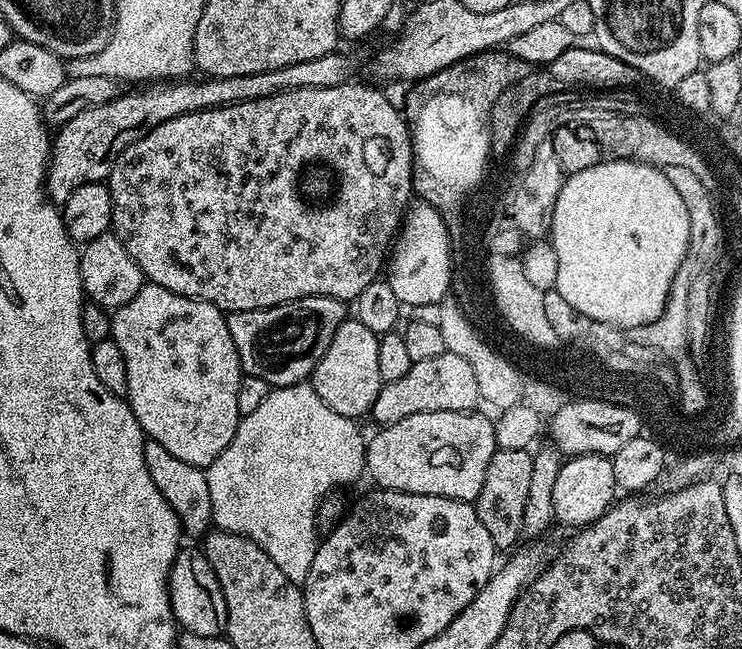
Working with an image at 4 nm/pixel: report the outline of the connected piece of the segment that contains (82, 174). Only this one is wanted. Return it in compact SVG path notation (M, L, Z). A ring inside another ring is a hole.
M337 50L322 54L322 58L310 58L310 62L294 62L278 70L258 70L258 74L234 74L233 76L213 76L211 78L181 78L171 82L152 82L139 90L128 90L115 96L102 106L82 110L70 118L70 122L59 125L48 162L46 191L48 199L62 206L83 184L98 184L107 181L114 162L126 146L138 142L154 126L170 122L182 114L201 112L211 108L221 108L242 102L254 102L258 98L270 98L290 90L303 88L325 88L347 84L356 72L356 60L348 52ZM140 91L141 92L136 92ZM128 92L128 93L127 93Z

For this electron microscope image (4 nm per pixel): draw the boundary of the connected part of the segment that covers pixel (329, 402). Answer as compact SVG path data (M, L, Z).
M345 318L342 326L338 326L338 330L334 334L334 342L330 342L330 346L326 350L326 354L322 354L322 358L318 362L314 373L314 387L318 398L322 398L326 402L326 406L330 406L338 414L360 418L360 415L371 413L372 400L378 398L382 381L378 374L378 342L380 336L374 330L369 330L367 326L362 326L362 322L355 318Z

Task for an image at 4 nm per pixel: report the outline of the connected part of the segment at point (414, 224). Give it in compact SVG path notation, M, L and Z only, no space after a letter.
M422 199L409 203L408 211L400 221L400 231L396 234L386 264L386 279L390 290L394 290L404 306L417 308L440 304L449 295L452 287L452 258L446 223L438 210Z

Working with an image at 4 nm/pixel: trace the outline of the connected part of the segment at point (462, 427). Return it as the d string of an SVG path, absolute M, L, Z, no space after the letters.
M427 412L410 414L402 422L383 425L367 441L364 463L367 475L372 475L375 487L390 492L409 492L423 496L448 496L451 500L474 502L486 482L486 470L497 452L496 426L491 419L480 413L471 412Z

